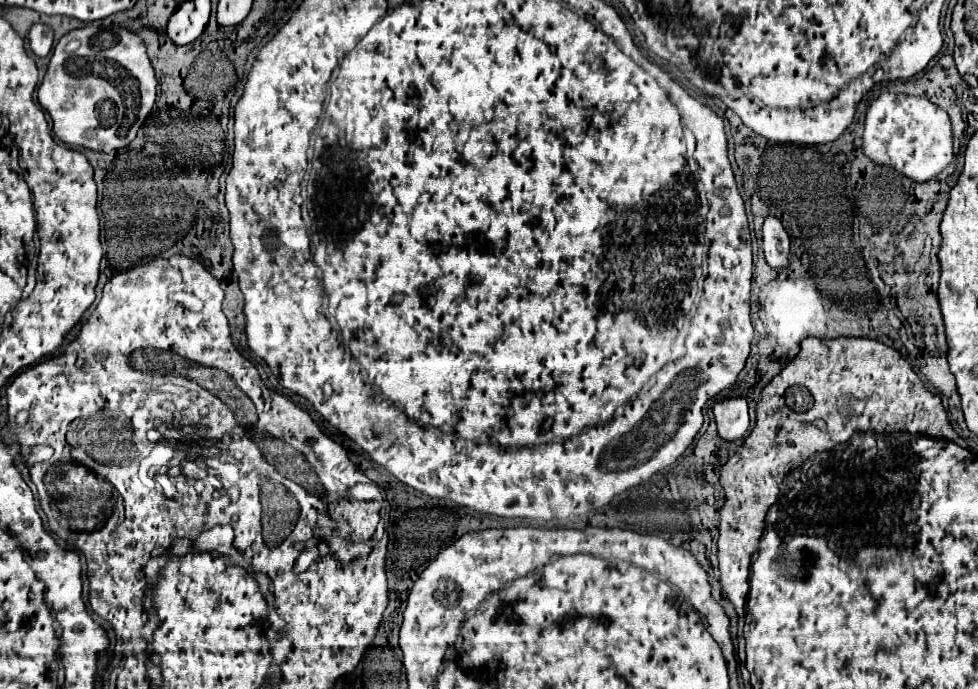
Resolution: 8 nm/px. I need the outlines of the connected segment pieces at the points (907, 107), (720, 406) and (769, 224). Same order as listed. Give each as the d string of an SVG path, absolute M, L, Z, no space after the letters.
M885 92L865 110L863 154L877 166L891 168L915 182L927 182L941 174L953 160L953 132L945 110L927 98Z
M729 398L721 400L713 406L717 432L723 440L733 442L745 436L749 430L749 412L745 398Z
M767 216L763 222L763 252L765 260L773 268L789 266L789 234L775 216Z

